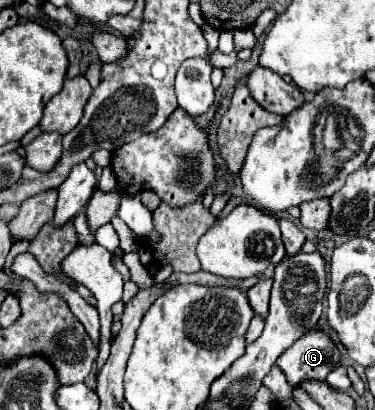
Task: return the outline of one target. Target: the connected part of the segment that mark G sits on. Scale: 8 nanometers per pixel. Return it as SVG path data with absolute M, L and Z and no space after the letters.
M312 329L302 339L298 339L294 347L280 355L276 365L286 375L286 381L292 387L298 387L302 381L326 379L326 375L338 367L338 361L340 351L330 341L330 337L318 329Z

